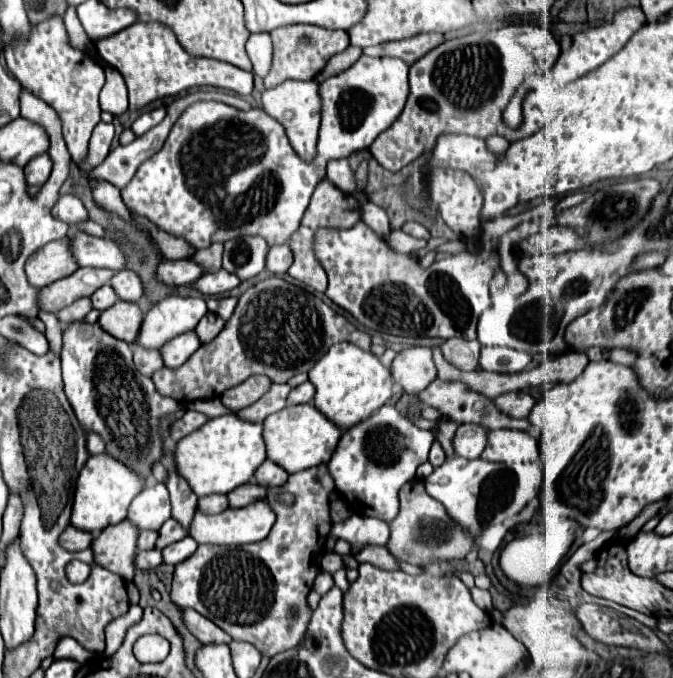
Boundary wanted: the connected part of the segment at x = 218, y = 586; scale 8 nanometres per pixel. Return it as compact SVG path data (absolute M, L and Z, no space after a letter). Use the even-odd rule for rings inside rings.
M326 464L292 474L288 482L280 488L268 488L266 502L276 514L276 522L270 530L270 536L266 536L266 540L262 542L244 544L244 546L200 544L198 550L188 560L176 564L172 590L170 590L172 602L180 608L192 608L200 612L208 620L216 622L234 640L254 644L262 652L262 656L272 658L278 652L298 646L308 628L312 614L306 598L312 590L314 578L320 572L320 560L322 554L326 552L326 538L330 536L332 530L330 502L328 502L332 490L334 490L334 482L326 470ZM282 494L292 494L294 502L292 504L282 502L278 498Z

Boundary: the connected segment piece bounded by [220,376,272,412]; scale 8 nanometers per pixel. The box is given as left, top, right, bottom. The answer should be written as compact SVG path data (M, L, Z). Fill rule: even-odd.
M250 376L242 384L226 390L220 396L220 400L228 410L240 412L242 408L248 408L250 404L260 400L260 396L264 396L264 392L268 392L268 386L272 386L270 378L266 378L266 376Z

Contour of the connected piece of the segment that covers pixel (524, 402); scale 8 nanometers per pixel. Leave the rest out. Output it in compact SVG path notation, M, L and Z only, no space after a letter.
M508 392L508 394L498 396L494 402L504 414L512 418L528 418L538 400L530 396L528 392Z

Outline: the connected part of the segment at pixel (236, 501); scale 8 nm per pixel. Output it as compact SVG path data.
M248 482L228 494L230 508L244 508L244 506L248 506L256 500L264 500L264 498L266 498L266 488L260 484L252 484L252 482Z

